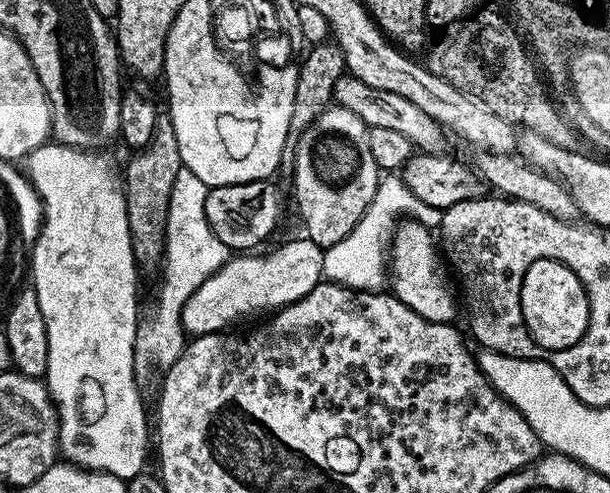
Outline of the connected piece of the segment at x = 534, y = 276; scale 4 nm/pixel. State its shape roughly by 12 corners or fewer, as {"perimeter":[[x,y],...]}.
{"perimeter":[[560,261],[525,271],[525,333],[543,351],[585,335],[589,299]]}

